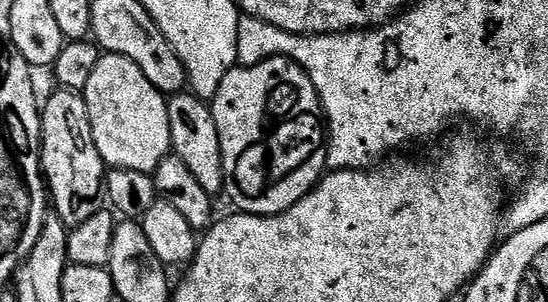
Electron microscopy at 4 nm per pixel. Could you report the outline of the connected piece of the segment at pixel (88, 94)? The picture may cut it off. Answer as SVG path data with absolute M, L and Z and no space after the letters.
M114 53L101 56L99 63L95 63L95 71L91 71L91 79L87 79L83 96L95 147L99 147L106 166L151 175L161 160L170 156L173 144L166 94L160 93L131 59Z

